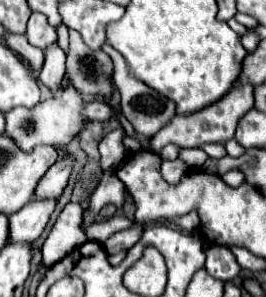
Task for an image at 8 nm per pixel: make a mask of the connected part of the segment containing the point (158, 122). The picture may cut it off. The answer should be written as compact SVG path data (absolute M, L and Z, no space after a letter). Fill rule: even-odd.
M106 43L106 45L104 44L102 49L105 53L109 53L109 57L113 59L113 65L115 65L113 81L115 81L115 85L117 85L119 93L121 93L121 111L123 111L125 119L133 125L133 129L135 129L137 133L147 135L147 137L155 135L157 131L161 131L161 129L163 129L163 127L165 127L165 125L177 115L177 107L175 107L175 103L173 103L171 99L159 95L159 91L155 91L153 87L145 85L143 81L131 77L125 59L123 59L115 49L111 49L108 43Z

